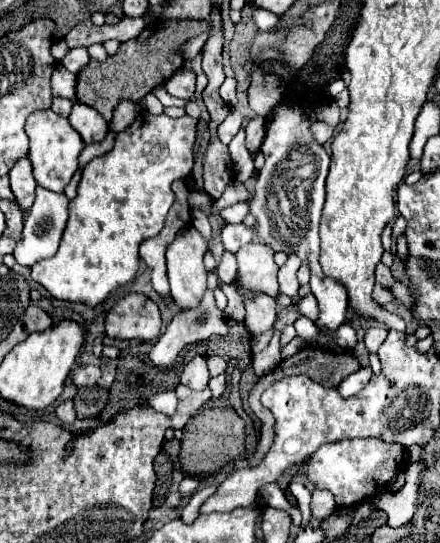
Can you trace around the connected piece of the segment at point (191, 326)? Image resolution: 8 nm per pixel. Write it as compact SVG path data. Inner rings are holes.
M207 290L207 294L201 298L199 306L193 308L193 310L181 310L173 320L171 324L167 326L167 332L159 336L159 340L155 342L155 346L151 348L149 352L149 358L151 362L157 366L157 368L173 368L177 364L177 356L179 352L187 346L187 344L195 344L195 342L205 342L209 336L213 334L227 334L227 324L225 324L225 314L221 310L217 310L215 306L215 300L213 300L213 292Z

